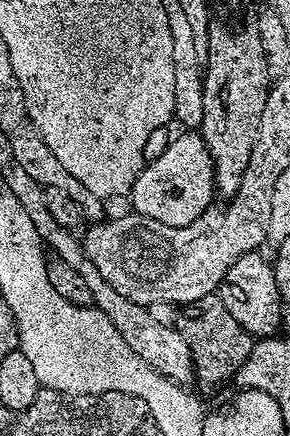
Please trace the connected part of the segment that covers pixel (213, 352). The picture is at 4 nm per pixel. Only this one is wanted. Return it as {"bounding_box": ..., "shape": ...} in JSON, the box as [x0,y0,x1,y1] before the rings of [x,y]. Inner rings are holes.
{"bounding_box":[176,293,255,386],"shape":[[[217,293],[204,296],[195,302],[185,303],[181,307],[176,329],[184,336],[184,344],[192,352],[192,360],[197,381],[206,386],[218,386],[235,377],[238,369],[248,360],[255,339],[244,327],[224,308],[224,300]]]}

